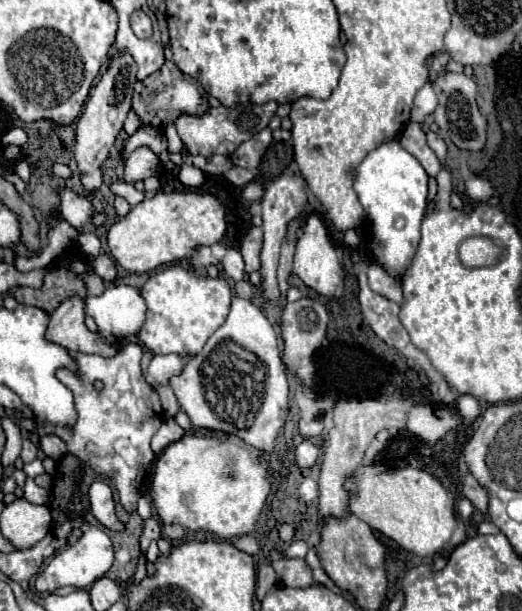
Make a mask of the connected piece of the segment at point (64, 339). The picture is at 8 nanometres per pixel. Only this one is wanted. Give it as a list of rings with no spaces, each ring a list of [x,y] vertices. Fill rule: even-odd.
[[[68,297],[52,313],[46,339],[66,347],[68,351],[114,357],[118,353],[118,347],[108,343],[100,333],[88,331],[84,317],[84,297]]]

